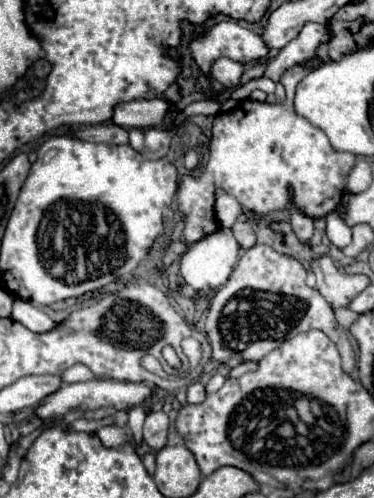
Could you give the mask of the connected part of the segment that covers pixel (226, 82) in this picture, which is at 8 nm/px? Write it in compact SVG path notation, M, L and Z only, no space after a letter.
M219 58L211 68L211 76L227 88L237 88L237 86L241 86L243 64L233 62L229 58Z

